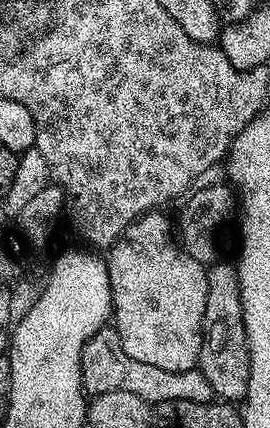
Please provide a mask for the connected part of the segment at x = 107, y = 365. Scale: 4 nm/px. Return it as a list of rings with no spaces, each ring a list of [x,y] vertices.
[[[105,327],[90,338],[84,345],[82,359],[82,379],[84,392],[88,395],[114,391],[130,391],[149,403],[162,401],[211,401],[214,394],[210,383],[200,373],[199,368],[190,371],[162,371],[162,367],[150,367],[150,363],[138,363],[122,351],[120,338],[115,328]]]

